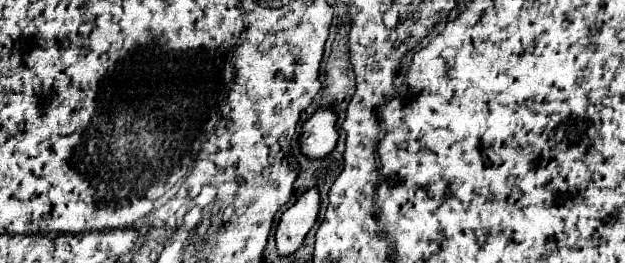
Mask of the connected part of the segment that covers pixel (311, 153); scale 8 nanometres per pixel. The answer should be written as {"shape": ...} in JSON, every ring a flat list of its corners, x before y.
{"shape":[[319,106,301,128,301,148,309,158,325,158,337,144,337,112]]}

